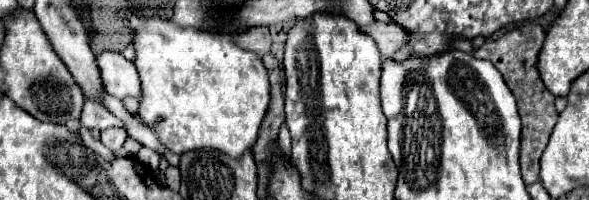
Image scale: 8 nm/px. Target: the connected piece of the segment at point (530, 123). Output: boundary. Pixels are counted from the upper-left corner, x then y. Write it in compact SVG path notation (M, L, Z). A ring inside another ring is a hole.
M523 22L521 26L517 26L515 30L503 34L499 40L493 42L485 42L481 48L473 50L469 40L457 40L455 48L473 54L475 58L481 60L489 60L503 76L505 84L511 88L513 96L517 98L517 106L519 106L519 116L523 122L521 128L521 172L523 172L523 180L525 184L533 184L539 180L539 160L541 154L549 142L551 130L557 123L557 112L555 112L555 96L545 88L545 84L539 78L537 72L537 54L543 46L545 40L545 32L537 22Z

